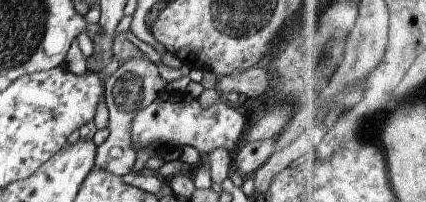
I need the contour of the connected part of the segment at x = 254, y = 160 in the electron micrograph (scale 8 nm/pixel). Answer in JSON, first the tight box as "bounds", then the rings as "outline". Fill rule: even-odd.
{"bounds":[234,137,276,175],"outline":[[[276,137],[243,143],[237,152],[234,167],[245,175],[257,171],[274,153]]]}

